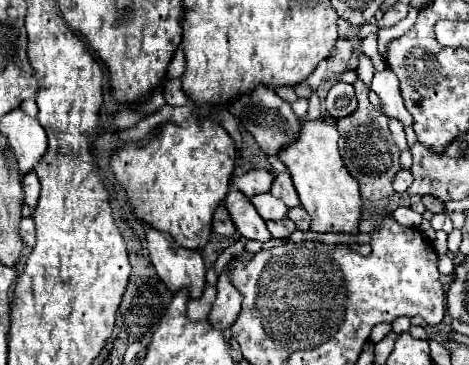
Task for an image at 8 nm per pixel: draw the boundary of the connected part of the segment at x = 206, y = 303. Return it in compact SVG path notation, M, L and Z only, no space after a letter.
M207 284L205 286L205 292L201 298L191 298L189 304L187 304L187 310L189 310L189 316L191 320L203 320L209 316L209 310L215 302L215 294L217 294L217 288Z

